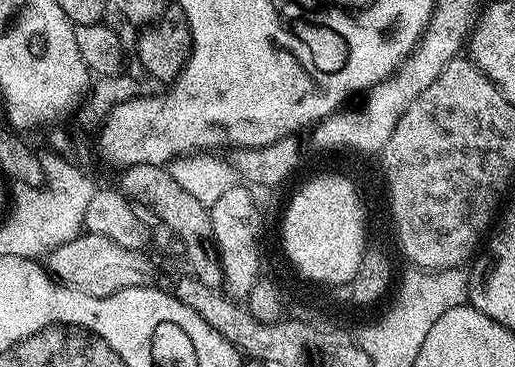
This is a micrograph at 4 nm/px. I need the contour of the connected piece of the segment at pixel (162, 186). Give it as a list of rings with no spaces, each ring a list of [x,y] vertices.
[[[136,164],[135,166],[127,166],[121,171],[122,183],[120,183],[120,189],[127,198],[133,202],[143,202],[152,212],[156,212],[159,223],[163,227],[167,226],[169,233],[173,237],[177,238],[180,243],[181,253],[185,256],[188,265],[189,273],[194,275],[196,280],[200,280],[200,284],[208,284],[208,288],[213,290],[219,289],[220,279],[222,276],[222,266],[218,263],[218,251],[216,249],[216,243],[213,239],[214,233],[212,232],[212,220],[210,219],[210,212],[208,207],[196,200],[195,197],[187,192],[184,192],[183,188],[180,188],[179,184],[176,184],[176,180],[169,174],[166,166],[153,166],[152,164]]]

